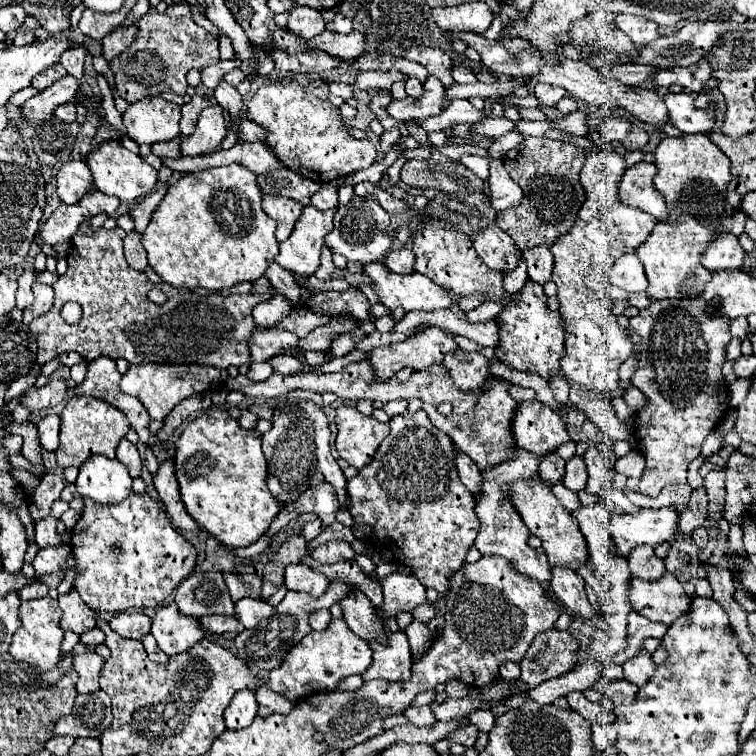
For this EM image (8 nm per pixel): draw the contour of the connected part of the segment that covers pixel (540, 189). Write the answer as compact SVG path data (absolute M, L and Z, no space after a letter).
M524 137L502 157L504 169L522 187L524 199L514 209L498 211L496 223L512 237L520 251L536 245L552 245L560 235L570 231L576 221L576 213L586 199L578 179L584 157L586 151L582 147L548 137Z

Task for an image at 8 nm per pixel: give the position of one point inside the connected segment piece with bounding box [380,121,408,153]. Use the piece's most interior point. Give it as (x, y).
(388, 139)

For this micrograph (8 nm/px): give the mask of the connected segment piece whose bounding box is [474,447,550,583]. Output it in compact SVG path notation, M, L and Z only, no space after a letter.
M516 447L516 459L500 463L498 467L484 471L484 483L482 483L482 495L476 497L476 515L482 523L480 533L476 537L476 549L482 555L500 555L504 559L508 559L516 571L530 575L532 579L536 579L538 583L548 583L550 581L550 563L548 557L544 553L544 549L532 549L528 545L528 537L530 531L524 525L524 521L520 519L518 511L514 509L514 505L508 499L508 485L518 481L518 479L538 479L538 463L540 459L534 459L534 455L526 455L526 451L522 451L520 447Z

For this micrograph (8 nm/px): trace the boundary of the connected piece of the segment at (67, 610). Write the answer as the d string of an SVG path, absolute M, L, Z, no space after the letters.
M70 589L66 595L60 595L58 601L60 601L60 609L62 609L60 627L64 631L74 631L80 635L96 625L94 611L80 599L76 589Z

